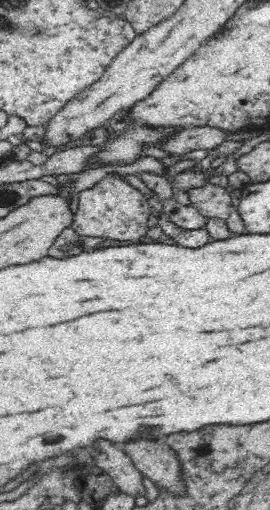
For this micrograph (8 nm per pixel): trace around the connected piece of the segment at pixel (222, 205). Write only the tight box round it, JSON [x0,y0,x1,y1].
[189,185,245,233]

